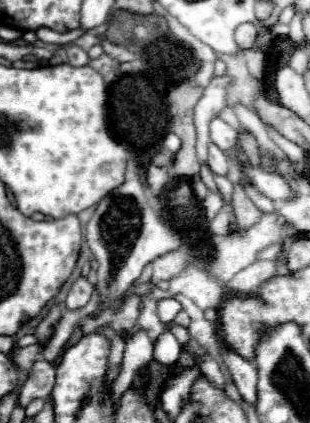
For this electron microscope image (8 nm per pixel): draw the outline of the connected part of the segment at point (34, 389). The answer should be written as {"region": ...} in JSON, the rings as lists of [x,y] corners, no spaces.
{"region":[[[39,359],[33,363],[27,381],[23,383],[21,391],[19,391],[19,399],[17,403],[21,407],[27,407],[33,399],[47,399],[51,395],[51,389],[55,385],[55,365]]]}

